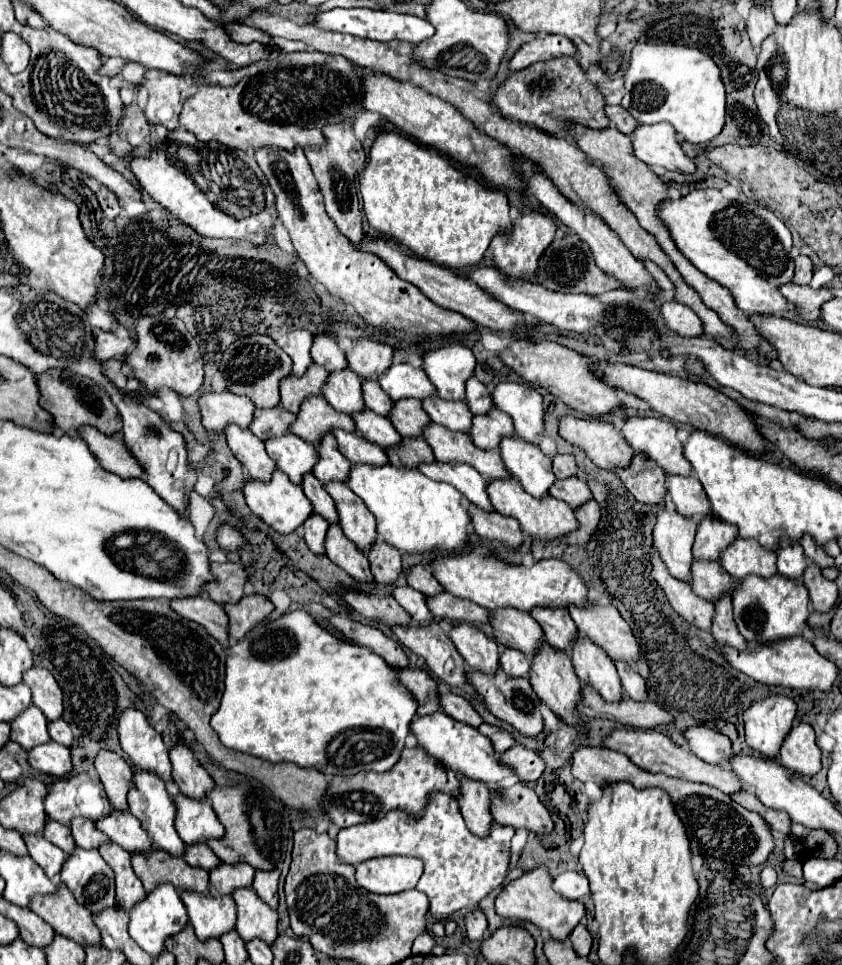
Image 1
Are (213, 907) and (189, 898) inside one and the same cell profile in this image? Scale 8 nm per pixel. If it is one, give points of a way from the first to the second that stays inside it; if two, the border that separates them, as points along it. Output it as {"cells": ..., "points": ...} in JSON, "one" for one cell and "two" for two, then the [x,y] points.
{"cells":"one","points":[[205,910]]}

